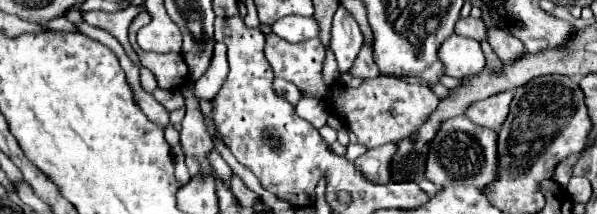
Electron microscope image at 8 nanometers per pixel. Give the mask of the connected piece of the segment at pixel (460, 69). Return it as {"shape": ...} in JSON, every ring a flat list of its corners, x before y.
{"shape":[[450,36,438,50,438,58,446,66,446,74,454,78,478,76,486,68,486,58,480,42,464,36]]}

